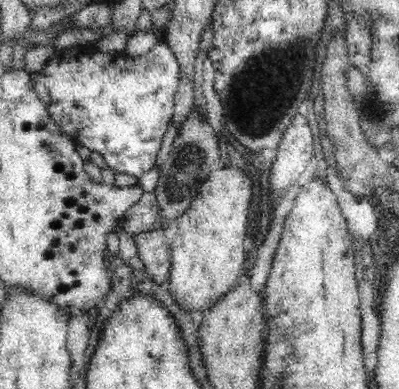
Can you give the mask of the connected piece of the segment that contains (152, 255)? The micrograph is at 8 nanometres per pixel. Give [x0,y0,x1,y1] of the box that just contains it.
[132,220,172,284]

